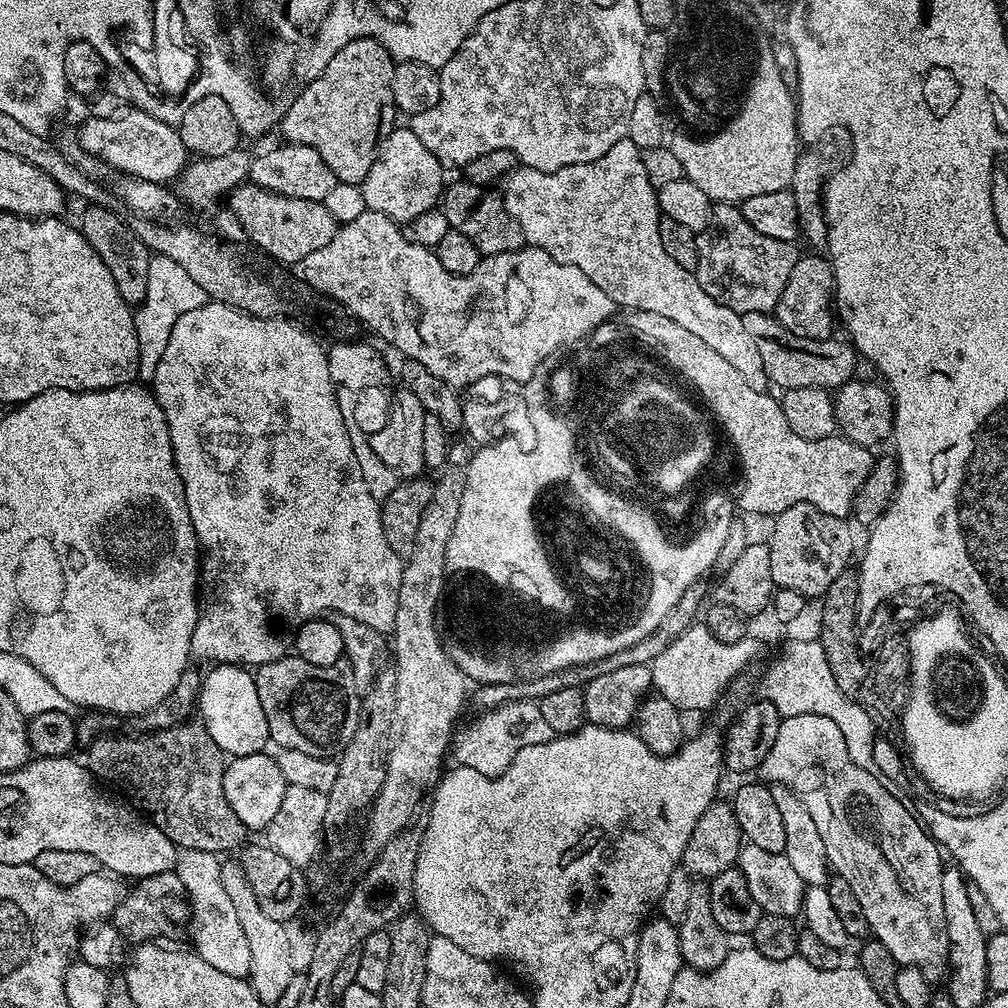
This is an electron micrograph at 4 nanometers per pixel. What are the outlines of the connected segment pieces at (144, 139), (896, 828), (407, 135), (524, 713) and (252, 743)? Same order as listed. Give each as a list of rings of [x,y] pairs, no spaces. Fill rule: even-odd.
[[[131,111],[121,120],[115,120],[112,114],[93,115],[78,131],[80,145],[117,173],[162,185],[167,185],[168,180],[175,181],[190,160],[188,147],[182,142],[179,131],[150,114]]]
[[[799,714],[781,719],[778,734],[774,737],[774,746],[770,746],[770,754],[766,754],[762,766],[758,769],[758,776],[761,781],[767,782],[769,785],[786,786],[786,790],[793,792],[798,798],[798,802],[802,802],[802,806],[806,806],[806,810],[810,810],[810,818],[814,818],[814,826],[818,826],[818,834],[822,836],[822,842],[829,848],[828,862],[831,871],[835,875],[846,878],[846,882],[850,882],[850,890],[854,890],[854,898],[858,898],[858,903],[862,906],[862,914],[866,914],[869,933],[875,940],[882,942],[882,946],[886,946],[886,950],[890,950],[897,965],[922,970],[922,974],[929,982],[943,981],[948,972],[948,935],[946,934],[946,913],[942,910],[942,874],[946,867],[945,861],[940,861],[942,849],[932,839],[928,829],[916,821],[916,812],[899,795],[896,797],[891,792],[893,789],[876,772],[862,769],[850,758],[849,751],[846,750],[846,738],[842,736],[837,723],[822,714]]]
[[[396,126],[392,132],[383,137],[376,148],[374,166],[370,166],[370,174],[366,174],[364,183],[359,185],[364,195],[364,207],[367,211],[386,214],[386,218],[396,221],[403,226],[409,220],[418,218],[426,210],[437,207],[441,203],[442,193],[446,187],[444,180],[445,169],[422,146],[418,134],[412,132],[411,127]]]
[[[512,700],[508,704],[498,705],[479,713],[477,720],[472,720],[454,736],[455,763],[462,768],[478,770],[478,774],[501,776],[510,766],[514,754],[526,746],[550,742],[554,733],[542,718],[539,703],[534,700]]]
[[[216,664],[209,668],[212,669],[205,671],[200,681],[198,716],[200,712],[199,719],[210,738],[232,758],[265,751],[270,741],[255,675],[239,664]]]

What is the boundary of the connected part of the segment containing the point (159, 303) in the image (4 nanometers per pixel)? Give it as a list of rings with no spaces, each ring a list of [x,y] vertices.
[[[153,255],[149,267],[147,279],[146,298],[137,307],[135,330],[138,334],[139,350],[139,374],[138,378],[143,383],[151,383],[154,371],[158,368],[158,361],[166,350],[166,343],[170,338],[170,330],[174,322],[189,313],[190,310],[198,309],[209,301],[202,286],[191,278],[190,274],[183,269],[178,262],[171,261],[165,255]]]

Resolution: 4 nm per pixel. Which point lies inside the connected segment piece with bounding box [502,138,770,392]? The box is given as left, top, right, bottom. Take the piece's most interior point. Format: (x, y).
(602, 216)

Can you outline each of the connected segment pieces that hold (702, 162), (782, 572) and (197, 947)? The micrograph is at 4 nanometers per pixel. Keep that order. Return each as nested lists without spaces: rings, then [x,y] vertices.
[[[761,66],[744,116],[720,140],[708,140],[708,144],[680,140],[671,142],[670,147],[682,162],[687,180],[699,186],[713,202],[739,202],[754,198],[754,194],[783,192],[792,183],[798,155],[794,92],[782,82],[778,66]]]
[[[795,504],[782,510],[771,521],[772,537],[766,540],[770,550],[770,578],[776,588],[798,590],[806,598],[823,597],[824,592],[849,567],[848,559],[852,556],[852,532],[848,529],[847,519],[831,516],[809,504]]]
[[[186,848],[179,853],[174,871],[178,878],[182,878],[182,886],[188,895],[191,947],[196,955],[202,958],[202,962],[210,962],[210,966],[222,970],[222,974],[243,980],[250,970],[250,945],[246,943],[246,934],[242,934],[238,913],[222,886],[221,863],[221,857],[215,852]]]

